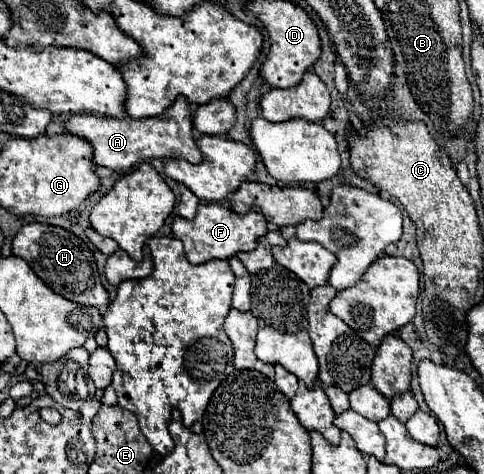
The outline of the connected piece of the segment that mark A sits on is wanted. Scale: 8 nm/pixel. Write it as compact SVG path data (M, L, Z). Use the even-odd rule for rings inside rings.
M177 97L177 101L165 109L157 117L149 119L133 119L133 117L95 117L95 115L71 115L65 121L65 133L87 139L93 147L93 163L103 165L113 171L129 171L137 161L151 159L185 159L189 163L201 163L203 155L195 145L193 137L193 113L191 105L185 97Z

